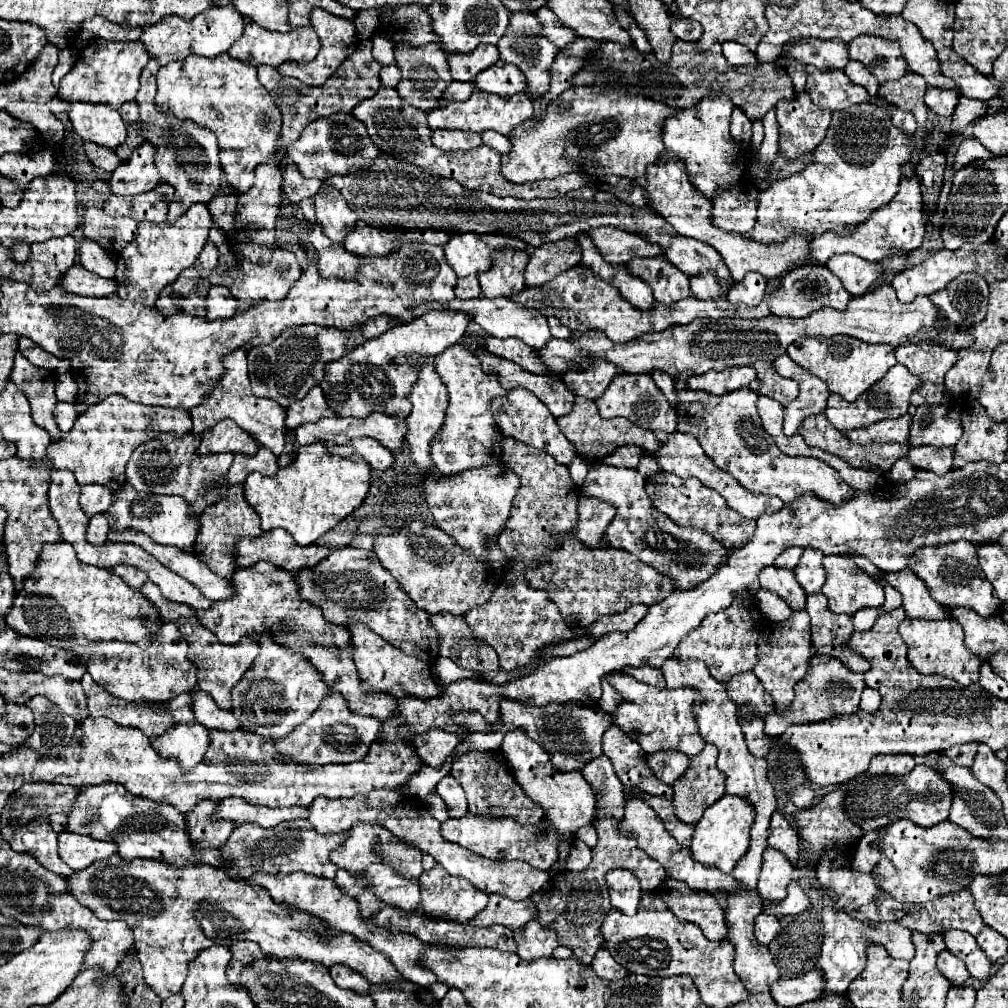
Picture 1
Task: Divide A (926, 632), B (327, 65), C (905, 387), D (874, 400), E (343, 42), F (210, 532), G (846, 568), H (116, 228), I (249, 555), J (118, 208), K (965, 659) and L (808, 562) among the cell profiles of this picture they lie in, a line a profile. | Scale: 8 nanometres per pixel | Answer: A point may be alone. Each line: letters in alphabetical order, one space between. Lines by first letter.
A K
B E
C D
F
G
H
I
J
L

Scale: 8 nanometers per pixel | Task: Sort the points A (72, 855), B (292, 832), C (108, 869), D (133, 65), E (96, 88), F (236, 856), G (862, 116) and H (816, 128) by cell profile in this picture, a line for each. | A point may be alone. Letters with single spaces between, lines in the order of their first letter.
A
B F
C
D E
G
H

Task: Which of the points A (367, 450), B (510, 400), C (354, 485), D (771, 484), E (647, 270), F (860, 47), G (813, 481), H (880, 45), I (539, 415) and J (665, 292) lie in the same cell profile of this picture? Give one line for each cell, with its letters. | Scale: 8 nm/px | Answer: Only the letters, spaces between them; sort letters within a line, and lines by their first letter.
A
B I
C
D G
E J
F H

